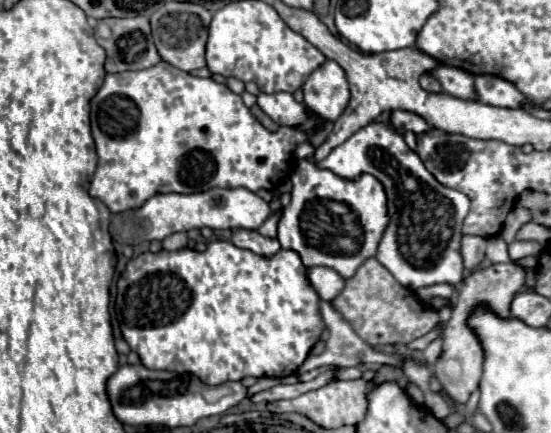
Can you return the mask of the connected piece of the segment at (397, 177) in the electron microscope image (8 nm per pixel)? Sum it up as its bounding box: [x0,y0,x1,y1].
[317,121,470,291]

